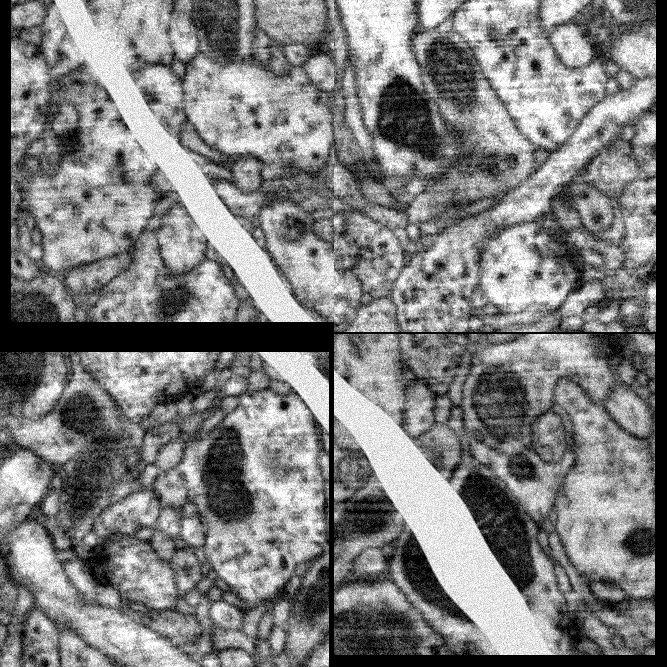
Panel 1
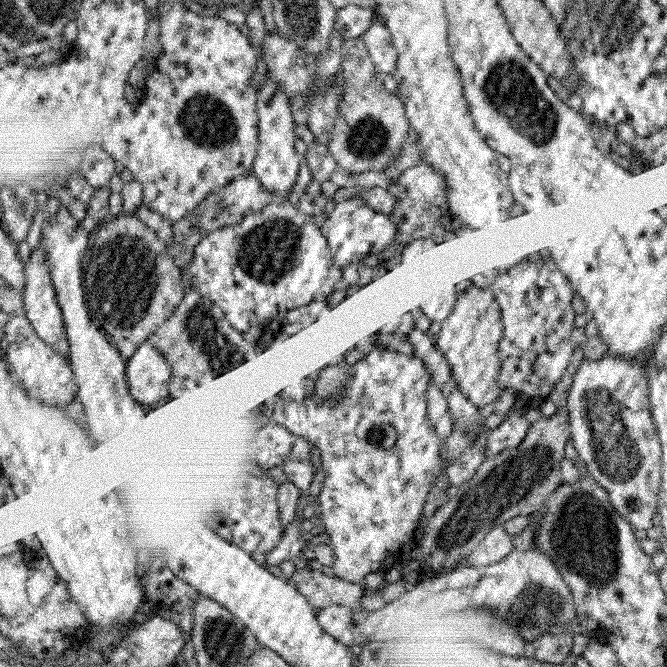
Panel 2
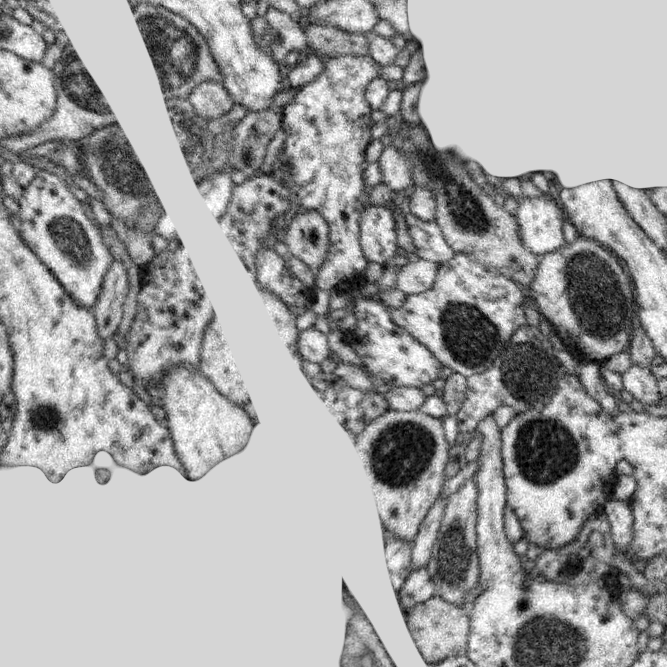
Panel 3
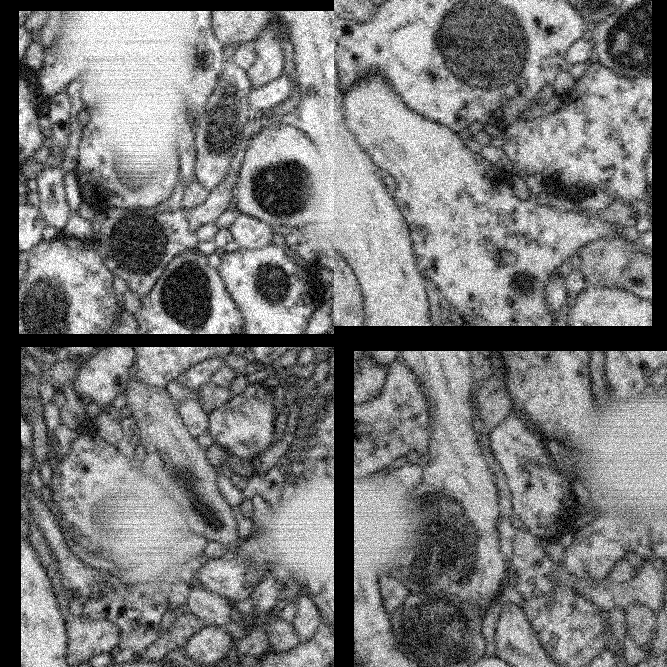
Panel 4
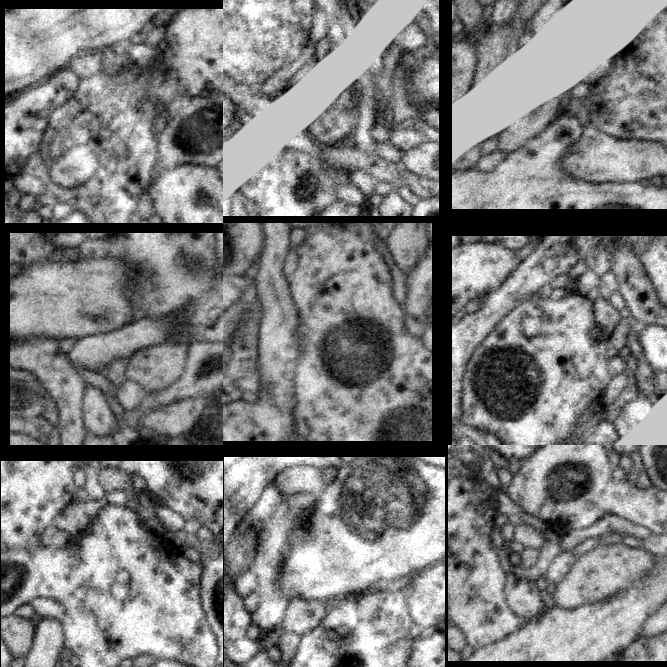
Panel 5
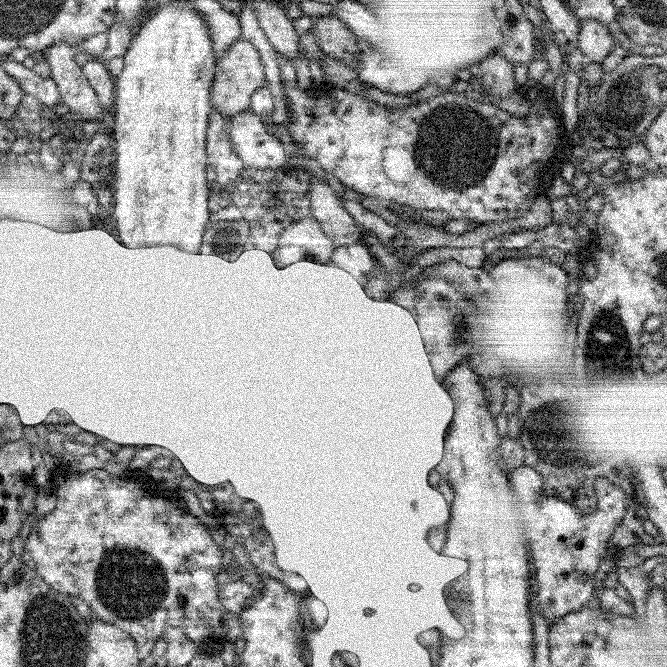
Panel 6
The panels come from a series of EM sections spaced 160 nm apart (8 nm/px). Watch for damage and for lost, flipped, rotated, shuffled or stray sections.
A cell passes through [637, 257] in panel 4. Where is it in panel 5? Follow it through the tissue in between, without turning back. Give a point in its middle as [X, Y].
[17, 633]

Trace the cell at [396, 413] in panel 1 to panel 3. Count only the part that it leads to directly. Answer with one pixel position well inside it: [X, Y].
[225, 358]

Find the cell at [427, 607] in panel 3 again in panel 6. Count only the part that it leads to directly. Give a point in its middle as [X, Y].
[240, 73]

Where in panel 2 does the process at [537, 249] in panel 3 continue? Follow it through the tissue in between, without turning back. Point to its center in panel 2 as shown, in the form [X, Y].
[148, 375]

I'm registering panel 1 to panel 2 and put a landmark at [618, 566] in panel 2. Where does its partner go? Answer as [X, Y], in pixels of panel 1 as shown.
[524, 566]

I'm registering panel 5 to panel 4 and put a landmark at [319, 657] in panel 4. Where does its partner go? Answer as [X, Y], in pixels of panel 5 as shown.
[467, 178]

